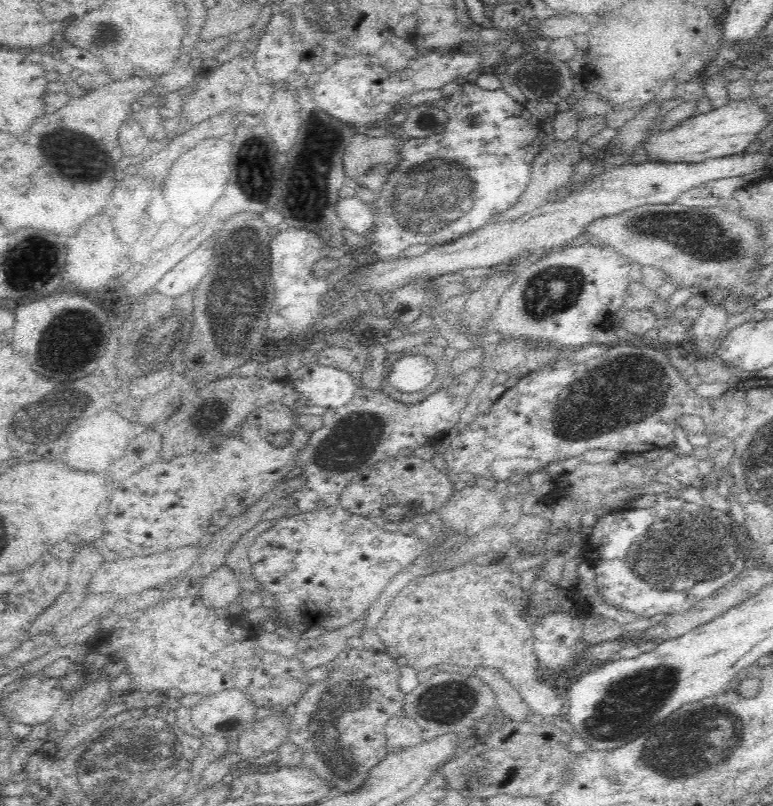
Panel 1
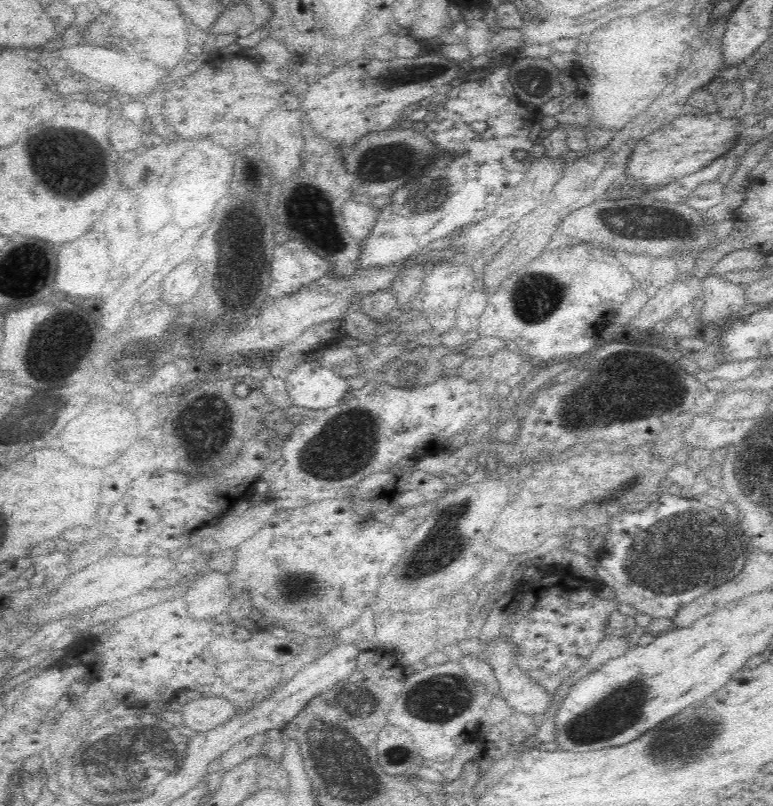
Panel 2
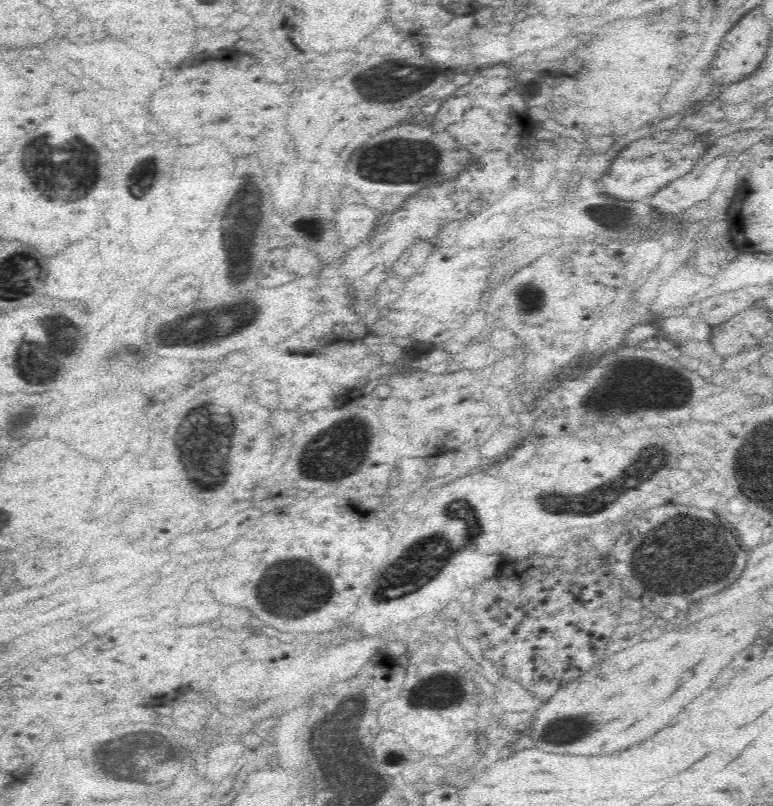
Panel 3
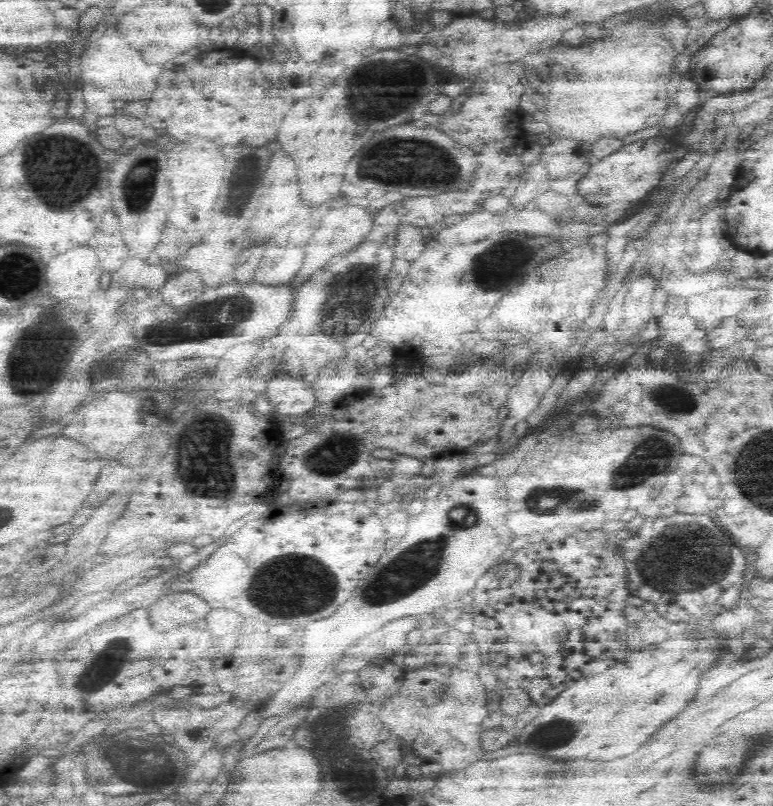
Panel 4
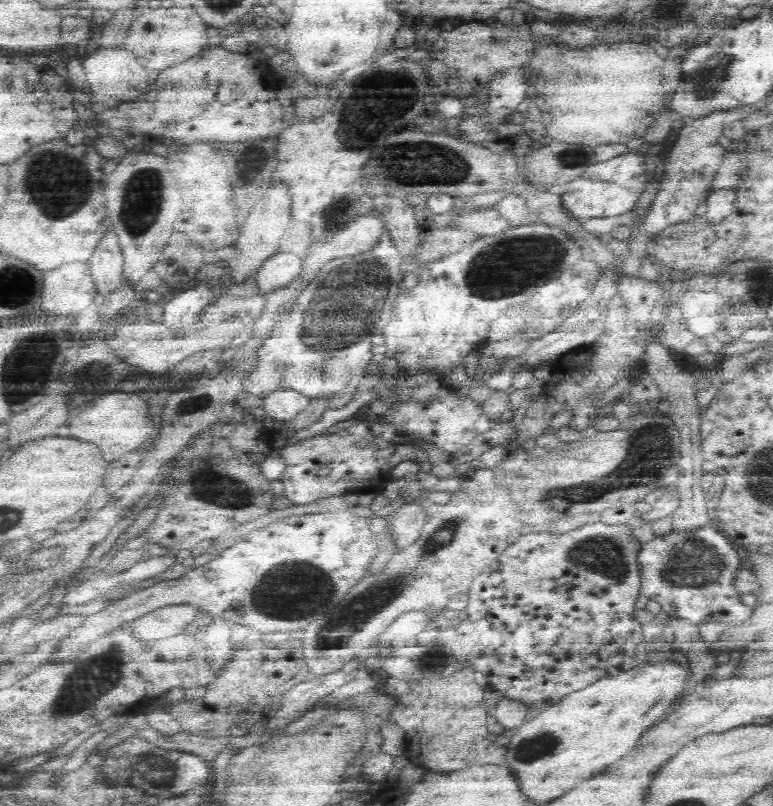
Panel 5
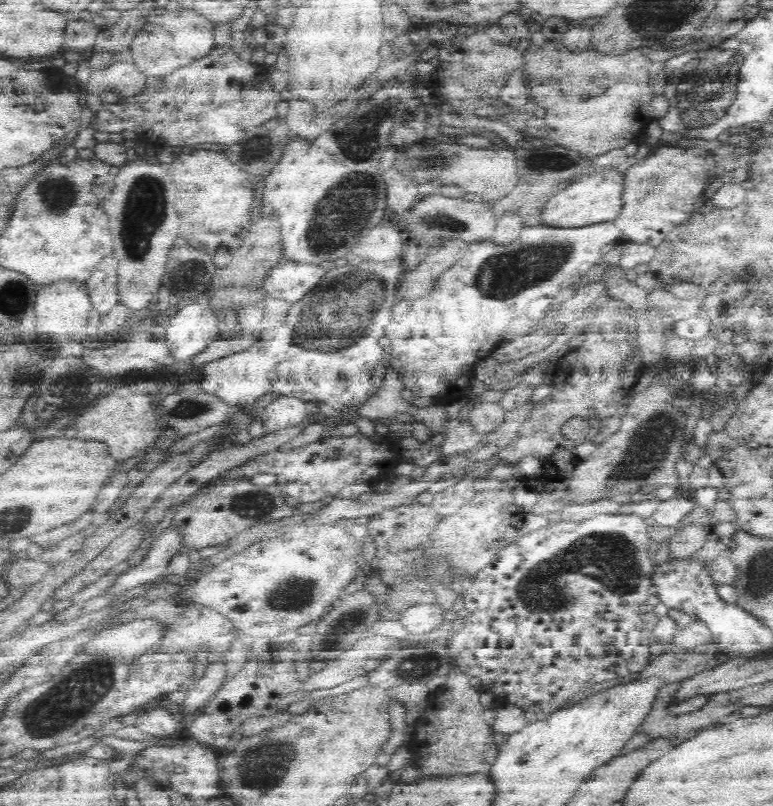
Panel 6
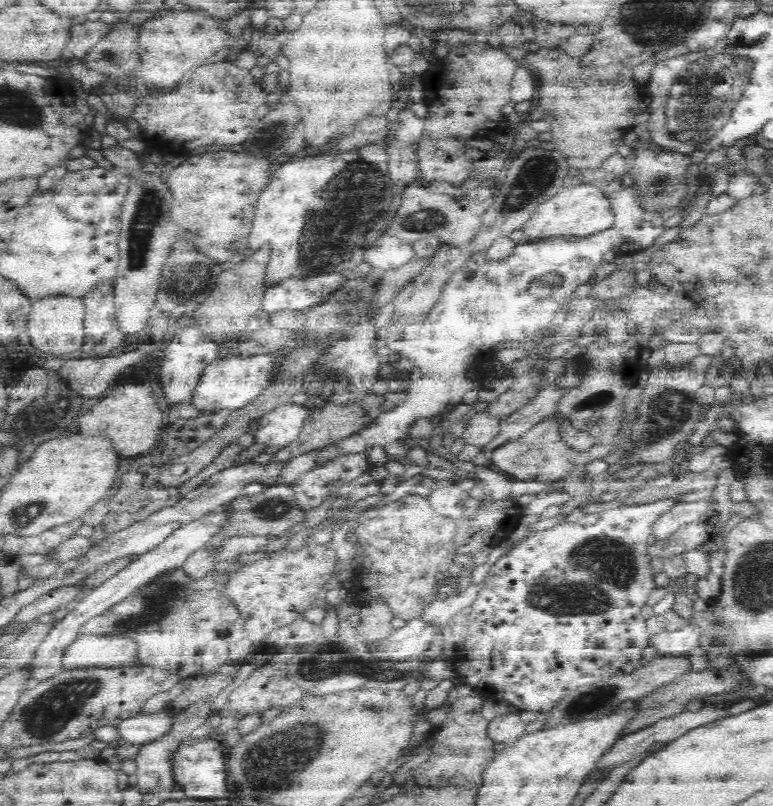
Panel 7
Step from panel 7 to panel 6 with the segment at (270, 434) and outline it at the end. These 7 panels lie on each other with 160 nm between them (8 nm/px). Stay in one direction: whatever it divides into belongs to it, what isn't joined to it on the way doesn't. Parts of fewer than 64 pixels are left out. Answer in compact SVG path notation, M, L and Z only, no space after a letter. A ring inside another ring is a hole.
M279 395L261 413L261 420L268 433L286 426L300 424L310 411L307 401L292 395Z

